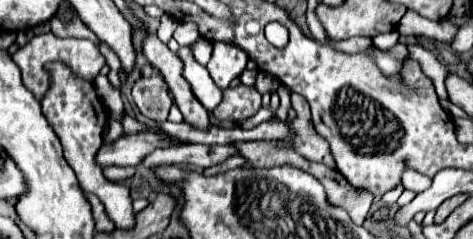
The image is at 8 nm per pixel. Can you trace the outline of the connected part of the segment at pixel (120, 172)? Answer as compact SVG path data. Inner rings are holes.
M105 165L103 167L103 175L109 179L109 181L121 181L121 179L127 179L127 177L133 177L135 175L135 167L119 167L119 165Z

